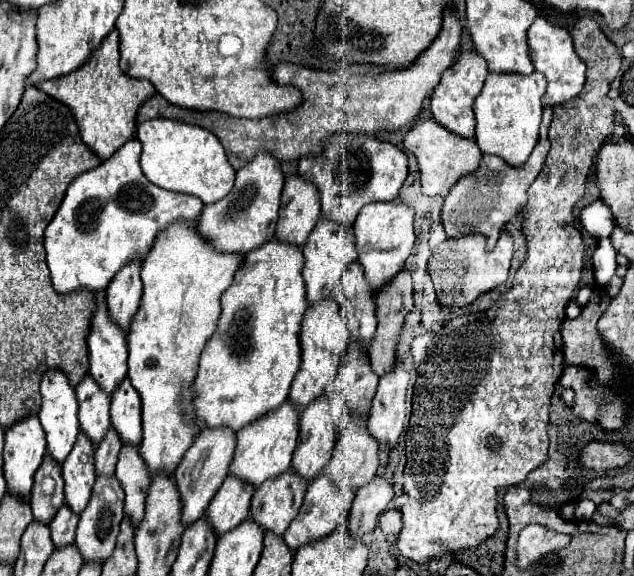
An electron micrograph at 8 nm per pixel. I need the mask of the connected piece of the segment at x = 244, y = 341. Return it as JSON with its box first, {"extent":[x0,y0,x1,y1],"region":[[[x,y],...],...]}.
{"extent":[192,238,308,432],"region":[[[274,238],[268,246],[252,250],[236,270],[234,282],[220,298],[222,314],[218,318],[216,332],[208,338],[200,354],[196,378],[192,382],[194,412],[202,428],[230,428],[238,432],[258,418],[278,410],[288,400],[292,380],[302,364],[300,330],[308,308],[308,300],[304,298],[302,266],[304,258],[300,248],[282,244]]]}

